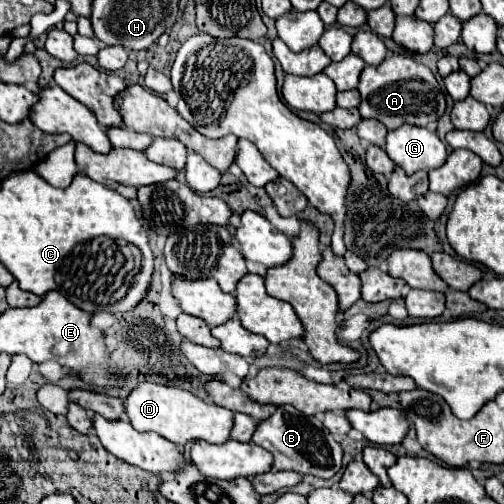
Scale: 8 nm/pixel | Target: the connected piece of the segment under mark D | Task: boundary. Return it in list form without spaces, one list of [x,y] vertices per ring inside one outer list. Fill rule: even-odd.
[[[143,381],[125,399],[125,409],[127,409],[129,423],[137,431],[153,431],[177,445],[185,445],[187,441],[193,439],[203,439],[207,443],[221,445],[231,439],[233,411],[227,411],[211,401],[203,401],[179,387],[165,387],[153,381]]]

